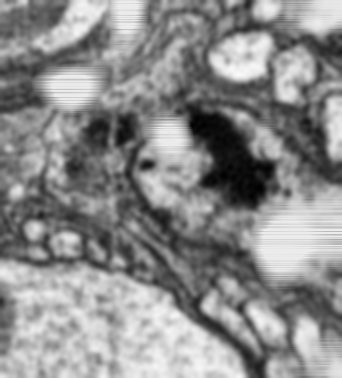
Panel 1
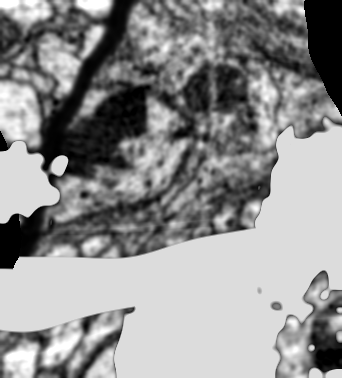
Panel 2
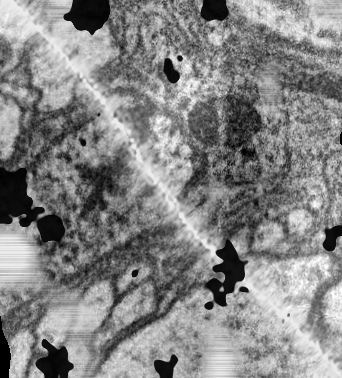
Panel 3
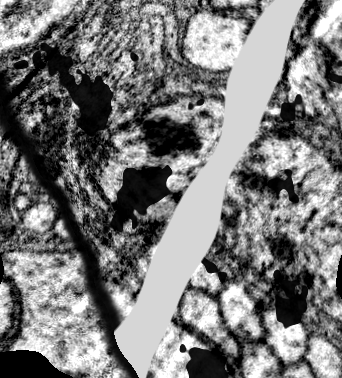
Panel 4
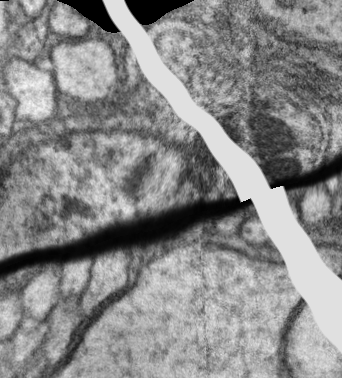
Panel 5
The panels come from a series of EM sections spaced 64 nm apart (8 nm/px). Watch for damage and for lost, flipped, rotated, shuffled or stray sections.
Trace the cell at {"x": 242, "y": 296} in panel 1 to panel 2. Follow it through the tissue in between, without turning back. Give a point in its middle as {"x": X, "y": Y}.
{"x": 94, "y": 245}

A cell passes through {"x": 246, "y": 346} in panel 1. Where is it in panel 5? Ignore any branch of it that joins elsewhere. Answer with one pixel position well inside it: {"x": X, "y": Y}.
{"x": 111, "y": 268}

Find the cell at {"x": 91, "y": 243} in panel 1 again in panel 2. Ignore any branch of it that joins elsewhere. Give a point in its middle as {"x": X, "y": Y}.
{"x": 224, "y": 221}

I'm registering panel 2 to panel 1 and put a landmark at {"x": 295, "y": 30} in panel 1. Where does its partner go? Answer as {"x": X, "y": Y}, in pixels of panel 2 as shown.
{"x": 59, "y": 22}

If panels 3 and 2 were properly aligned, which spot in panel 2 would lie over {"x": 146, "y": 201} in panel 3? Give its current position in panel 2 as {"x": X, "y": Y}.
{"x": 125, "y": 175}

